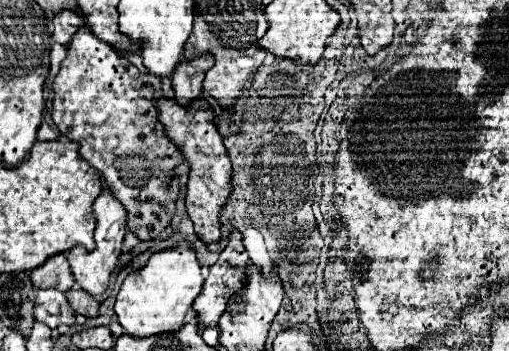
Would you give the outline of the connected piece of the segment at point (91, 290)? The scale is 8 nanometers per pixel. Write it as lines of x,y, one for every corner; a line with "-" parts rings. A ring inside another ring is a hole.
102,192
100,198
94,202
94,216
96,216
96,248
94,252
84,252
84,248
74,248
68,254
68,262
72,268
72,274
82,290
86,290
92,296
104,294
104,290
110,284
110,274
118,264
118,258
122,254
122,240
126,234
126,212
124,206
112,196
112,192

